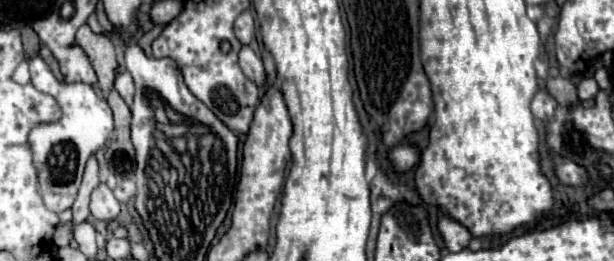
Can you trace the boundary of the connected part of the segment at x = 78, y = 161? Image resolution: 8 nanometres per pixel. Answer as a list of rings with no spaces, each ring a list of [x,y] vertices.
[[[40,57],[30,59],[30,75],[32,75],[32,85],[38,91],[52,95],[62,109],[62,119],[58,119],[56,123],[40,123],[28,135],[34,167],[38,171],[42,199],[50,211],[62,213],[64,209],[70,209],[76,199],[86,161],[90,159],[90,155],[94,155],[106,145],[114,129],[112,109],[102,97],[96,95],[96,91],[90,85],[60,83]]]

